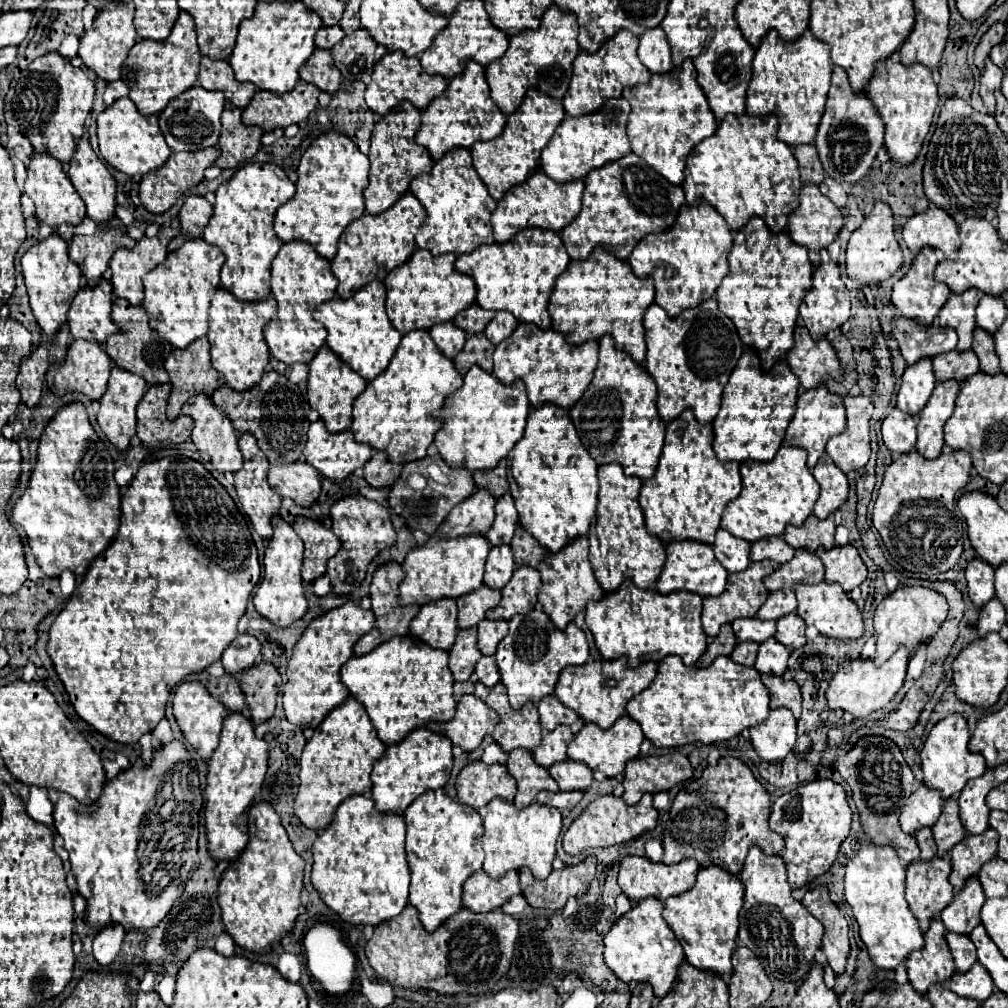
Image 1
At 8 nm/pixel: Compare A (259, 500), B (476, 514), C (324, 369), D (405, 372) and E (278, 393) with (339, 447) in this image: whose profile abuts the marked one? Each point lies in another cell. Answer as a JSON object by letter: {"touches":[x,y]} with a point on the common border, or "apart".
{"A":"apart","B":"apart","C":{"touches":[329,430]},"D":{"touches":[359,440]},"E":{"touches":[306,441]}}

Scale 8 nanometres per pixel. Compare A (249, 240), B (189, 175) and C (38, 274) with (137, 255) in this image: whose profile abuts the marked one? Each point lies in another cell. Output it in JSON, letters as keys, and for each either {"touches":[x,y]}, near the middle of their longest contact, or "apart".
{"A":"apart","B":"apart","C":"apart"}

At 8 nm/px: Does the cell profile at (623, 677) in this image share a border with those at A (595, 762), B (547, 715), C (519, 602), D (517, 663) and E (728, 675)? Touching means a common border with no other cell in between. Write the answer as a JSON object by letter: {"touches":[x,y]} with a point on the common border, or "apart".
{"A":{"touches":[601,726]},"B":{"touches":[566,705]},"C":"apart","D":{"touches":[562,669]},"E":{"touches":[645,688]}}

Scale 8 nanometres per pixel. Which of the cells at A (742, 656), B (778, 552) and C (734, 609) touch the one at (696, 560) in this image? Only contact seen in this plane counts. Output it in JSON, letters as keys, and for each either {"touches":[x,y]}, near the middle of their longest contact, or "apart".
{"A":"apart","B":"apart","C":{"touches":[722,591]}}

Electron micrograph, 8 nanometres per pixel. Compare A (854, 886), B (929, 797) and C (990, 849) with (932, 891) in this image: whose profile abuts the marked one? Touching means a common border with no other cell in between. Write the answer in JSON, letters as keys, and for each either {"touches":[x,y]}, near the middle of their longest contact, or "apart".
{"A":{"touches":[908,902]},"B":"apart","C":{"touches":[950,872]}}

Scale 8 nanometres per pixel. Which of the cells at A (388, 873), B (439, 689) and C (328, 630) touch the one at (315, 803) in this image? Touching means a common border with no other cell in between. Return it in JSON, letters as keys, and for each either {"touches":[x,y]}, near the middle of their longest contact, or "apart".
{"A":{"touches":[338,806]},"B":{"touches":[370,719]},"C":{"touches":[330,711]}}

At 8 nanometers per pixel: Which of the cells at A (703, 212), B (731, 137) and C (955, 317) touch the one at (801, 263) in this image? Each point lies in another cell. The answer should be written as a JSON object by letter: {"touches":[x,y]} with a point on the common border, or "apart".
{"A":{"touches":[727,263]},"B":{"touches":[764,222]},"C":"apart"}

